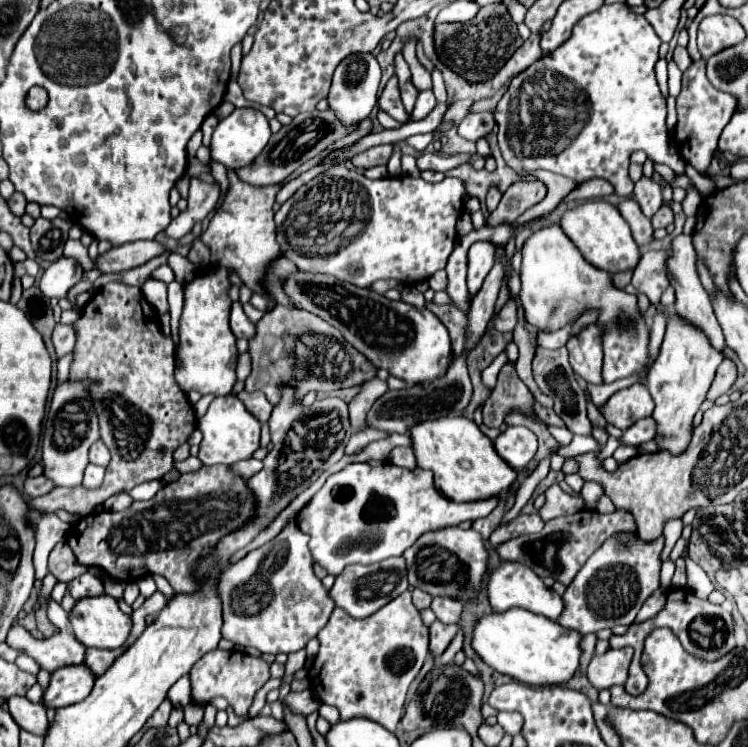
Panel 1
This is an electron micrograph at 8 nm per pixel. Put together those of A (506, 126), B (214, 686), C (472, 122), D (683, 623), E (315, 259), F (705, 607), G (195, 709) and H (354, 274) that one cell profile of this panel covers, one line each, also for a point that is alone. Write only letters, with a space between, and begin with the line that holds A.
A
B
C
D F
E H
G

